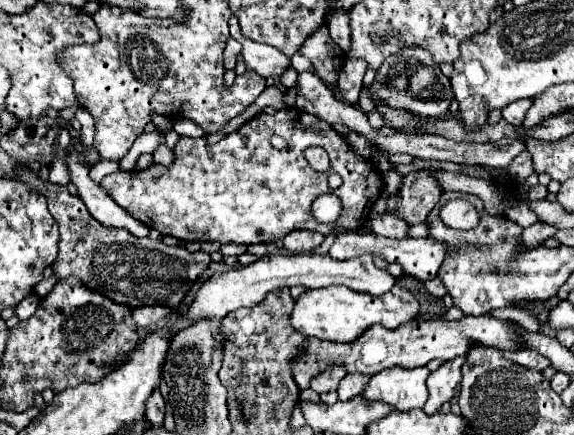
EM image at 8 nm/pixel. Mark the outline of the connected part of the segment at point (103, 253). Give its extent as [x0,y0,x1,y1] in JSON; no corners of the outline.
[16,168,212,308]

